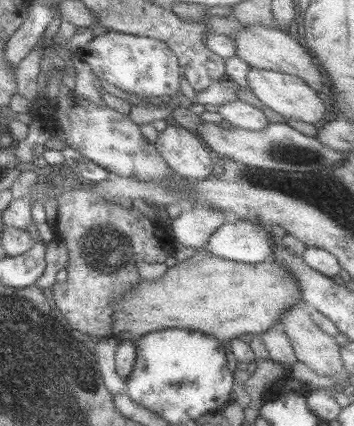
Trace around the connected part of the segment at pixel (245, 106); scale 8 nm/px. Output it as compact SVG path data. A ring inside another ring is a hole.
M239 99L220 104L217 107L217 112L232 126L238 126L242 129L260 131L269 124L266 113Z

